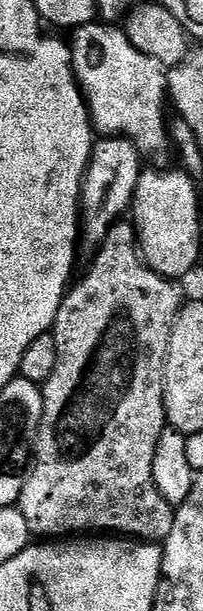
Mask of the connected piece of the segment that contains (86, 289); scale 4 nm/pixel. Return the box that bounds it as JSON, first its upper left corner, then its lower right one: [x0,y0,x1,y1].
[19,220,183,544]

